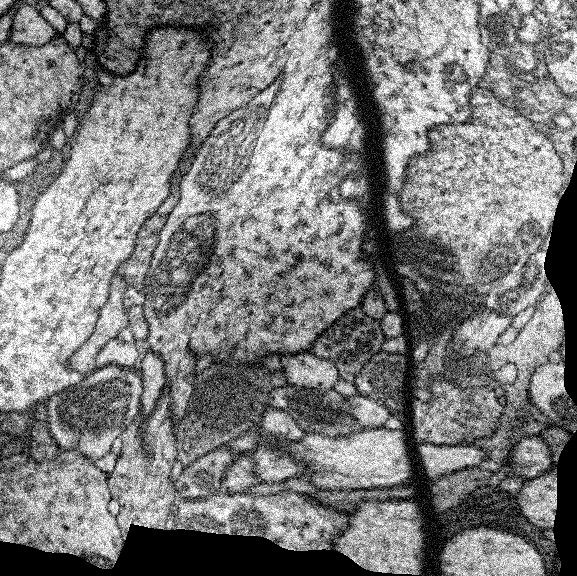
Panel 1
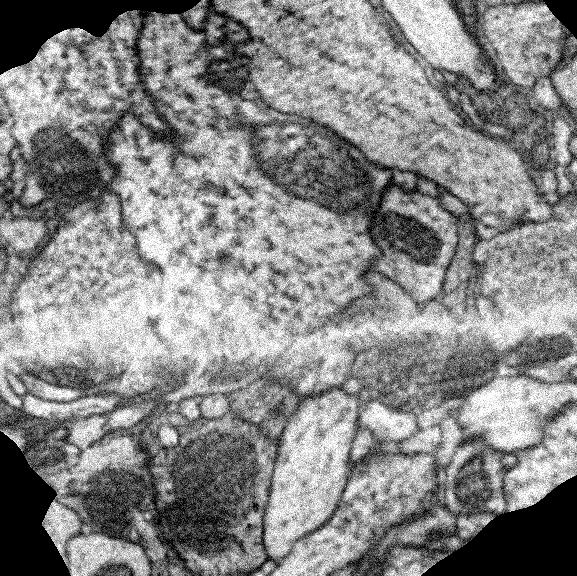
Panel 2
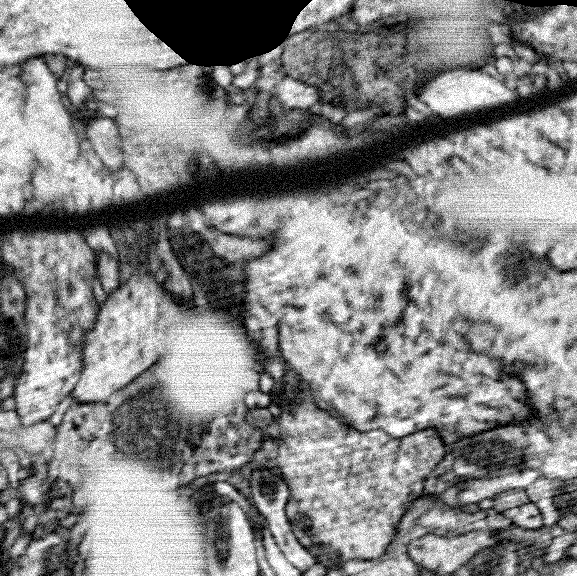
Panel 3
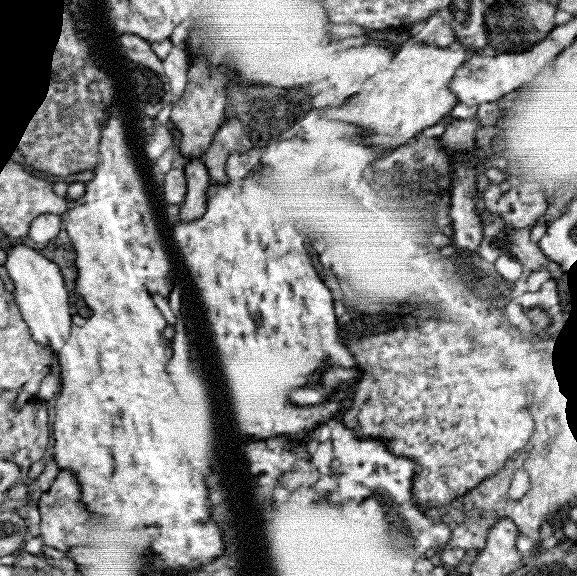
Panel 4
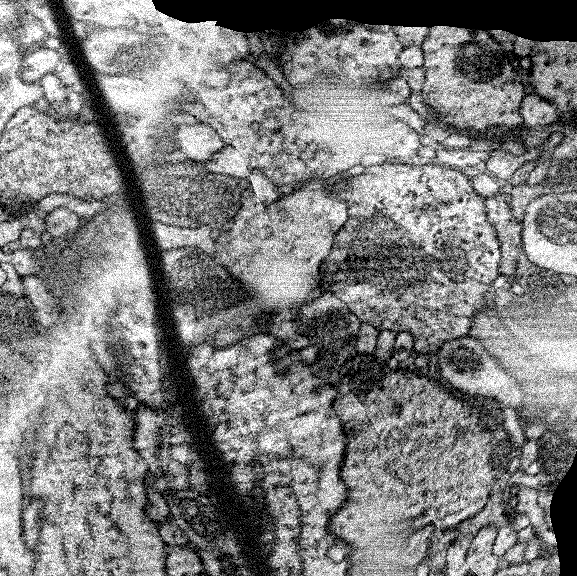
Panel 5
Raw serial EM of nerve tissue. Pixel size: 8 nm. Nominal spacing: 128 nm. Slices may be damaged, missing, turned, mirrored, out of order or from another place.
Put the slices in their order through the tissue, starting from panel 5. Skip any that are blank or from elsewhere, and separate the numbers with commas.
5, 3, 2, 4, 1

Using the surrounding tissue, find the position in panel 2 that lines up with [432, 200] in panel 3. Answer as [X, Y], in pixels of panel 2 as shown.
[277, 152]

